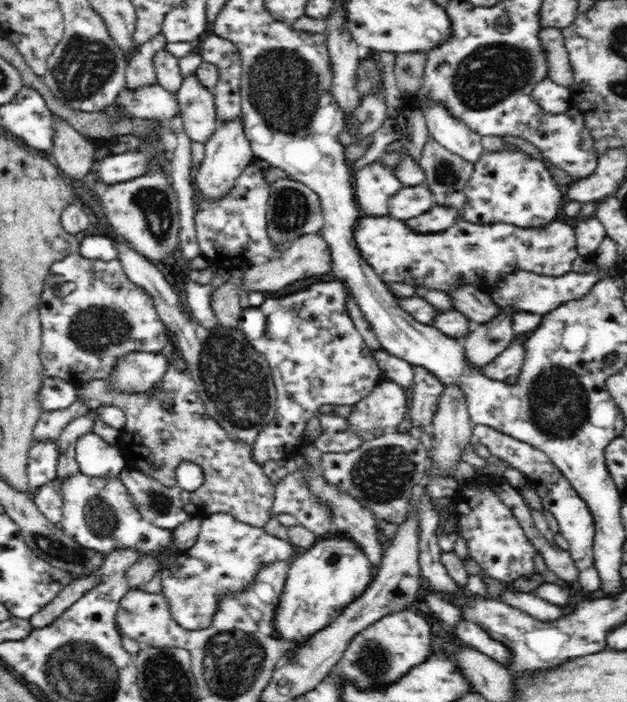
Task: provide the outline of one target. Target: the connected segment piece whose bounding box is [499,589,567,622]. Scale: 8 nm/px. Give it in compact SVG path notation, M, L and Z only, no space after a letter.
M507 589L499 598L500 601L522 609L522 611L540 621L552 622L552 620L560 620L560 618L564 618L567 615L562 610L562 607L537 597L533 592L528 593Z

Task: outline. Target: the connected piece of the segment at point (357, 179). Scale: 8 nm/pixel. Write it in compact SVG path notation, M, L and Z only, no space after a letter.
M379 160L358 168L352 174L355 200L359 211L370 217L388 217L391 200L404 186L393 173L393 168Z

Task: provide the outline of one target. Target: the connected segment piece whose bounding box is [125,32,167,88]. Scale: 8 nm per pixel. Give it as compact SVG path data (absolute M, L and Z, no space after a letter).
M158 33L154 38L147 40L137 47L137 50L127 60L125 70L127 86L138 88L142 85L155 85L157 83L156 71L153 65L153 56L161 51L167 44L166 37Z

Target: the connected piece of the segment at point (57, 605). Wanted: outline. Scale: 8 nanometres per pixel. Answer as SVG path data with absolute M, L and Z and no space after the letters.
M94 574L80 578L74 576L70 584L59 590L57 595L47 605L44 605L42 610L29 618L31 625L34 628L42 628L52 624L67 608L70 608L71 604L74 604L81 596L86 594L86 591L94 588L98 583L99 578Z

